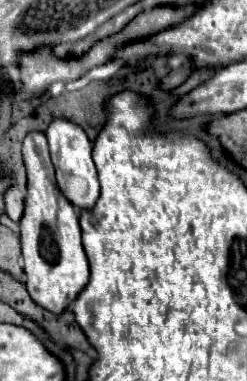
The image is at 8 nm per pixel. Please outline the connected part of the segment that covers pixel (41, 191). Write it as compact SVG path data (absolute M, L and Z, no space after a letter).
M30 132L24 138L22 154L28 170L28 198L20 222L26 290L38 306L52 314L62 314L90 280L88 258L80 240L78 212L66 202L56 186L46 136L42 132Z

